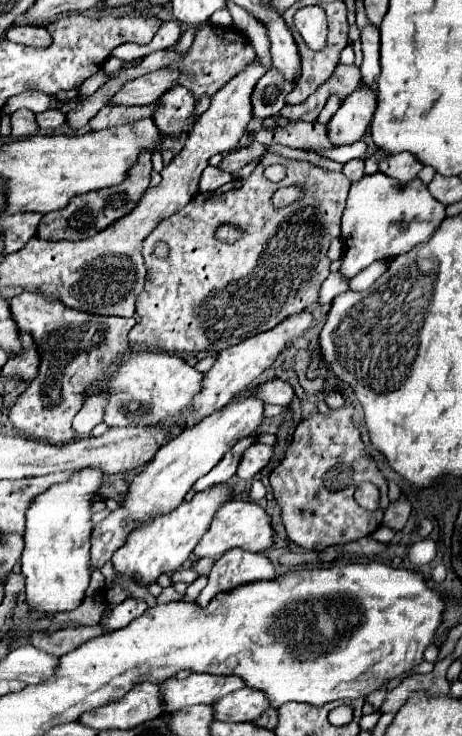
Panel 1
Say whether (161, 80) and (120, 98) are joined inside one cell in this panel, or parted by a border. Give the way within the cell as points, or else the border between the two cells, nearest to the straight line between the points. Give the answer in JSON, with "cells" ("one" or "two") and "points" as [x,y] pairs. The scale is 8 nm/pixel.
{"cells":"one","points":[[152,91]]}

